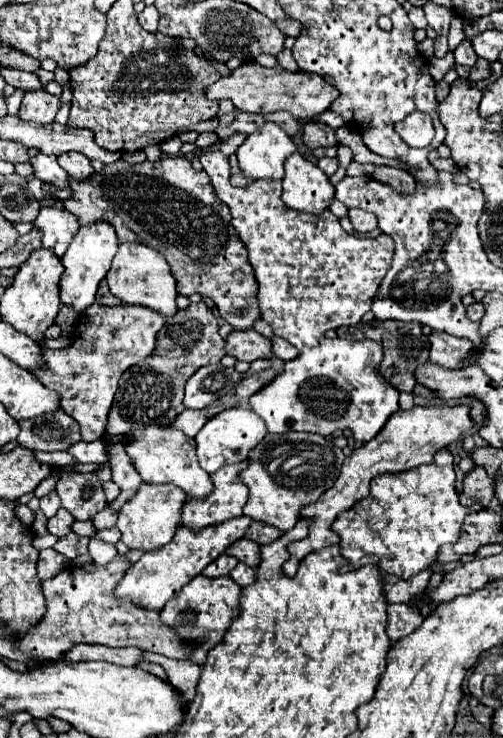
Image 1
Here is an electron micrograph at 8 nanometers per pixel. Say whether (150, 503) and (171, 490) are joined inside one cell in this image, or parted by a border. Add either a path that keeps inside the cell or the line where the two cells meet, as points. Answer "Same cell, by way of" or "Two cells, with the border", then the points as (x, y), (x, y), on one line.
Same cell, by way of (160, 497)

